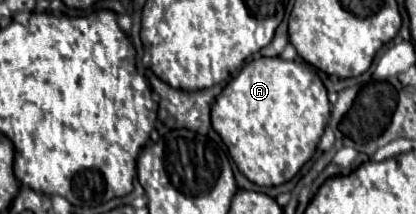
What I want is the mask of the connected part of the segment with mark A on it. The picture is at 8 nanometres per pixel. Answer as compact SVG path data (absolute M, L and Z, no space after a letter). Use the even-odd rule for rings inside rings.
M258 58L222 90L211 108L212 128L228 146L238 170L258 186L292 180L312 158L330 118L326 88L306 64Z

